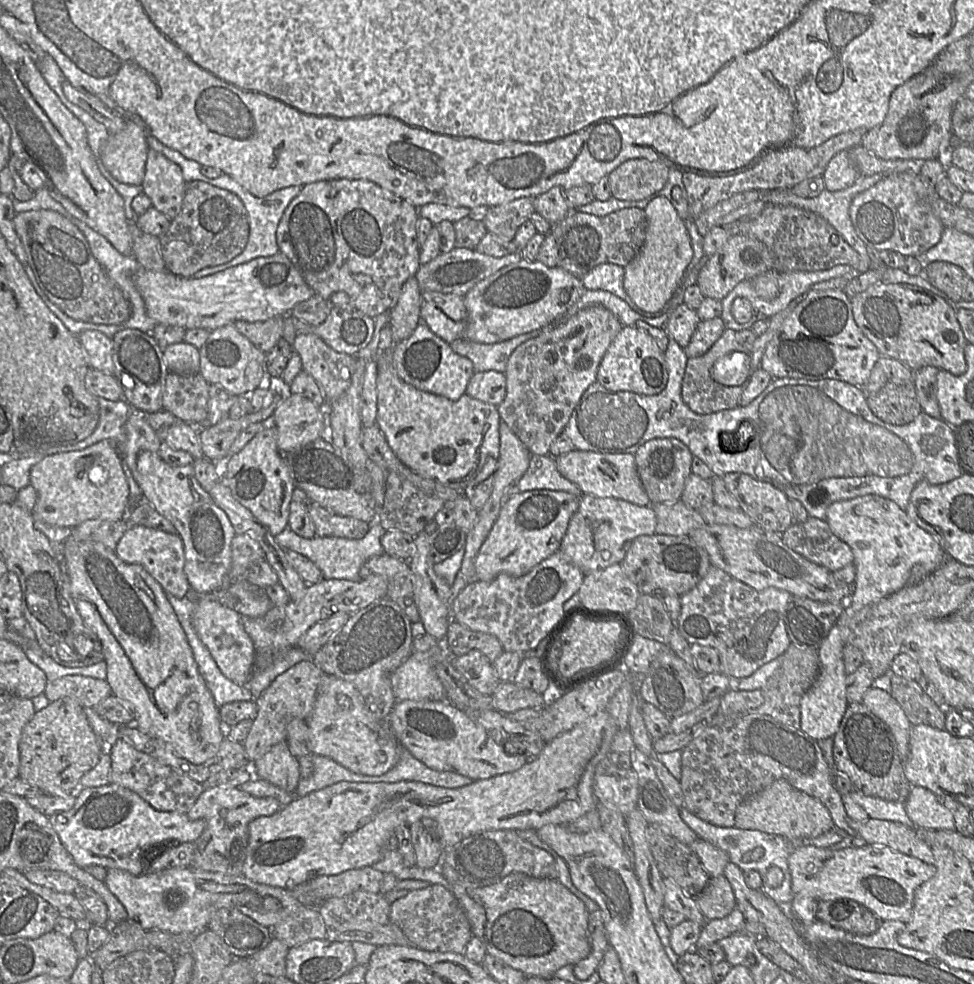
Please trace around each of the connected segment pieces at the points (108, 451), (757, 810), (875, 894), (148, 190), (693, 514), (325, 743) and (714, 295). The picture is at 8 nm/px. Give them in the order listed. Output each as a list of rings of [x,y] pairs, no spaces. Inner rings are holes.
[[[102,440],[81,451],[44,456],[30,470],[37,501],[33,519],[52,526],[75,528],[91,519],[124,520],[129,510],[130,488],[116,444]]]
[[[779,779],[737,807],[734,827],[759,830],[786,839],[811,839],[833,829],[834,823],[828,809],[820,800],[794,788],[786,780]]]
[[[867,844],[861,847],[847,847],[831,850],[812,845],[799,846],[788,857],[793,894],[803,894],[815,900],[849,899],[865,906],[883,921],[899,920],[904,923],[912,917],[913,899],[916,889],[930,880],[936,867],[922,860],[903,854],[882,844]]]
[[[149,150],[141,193],[149,197],[151,207],[169,220],[175,218],[182,206],[185,181],[182,170],[164,155]]]
[[[680,499],[674,503],[651,505],[656,514],[656,533],[682,536],[703,527],[706,522],[698,510],[687,506]]]
[[[323,674],[314,705],[307,718],[308,739],[311,754],[327,756],[345,768],[358,774],[381,775],[390,770],[398,761],[400,743],[387,733],[366,707],[357,688],[345,679],[331,674]]]
[[[744,233],[730,237],[727,242],[707,259],[701,268],[696,284],[705,298],[723,300],[731,290],[744,280],[774,269],[774,255],[760,240]]]

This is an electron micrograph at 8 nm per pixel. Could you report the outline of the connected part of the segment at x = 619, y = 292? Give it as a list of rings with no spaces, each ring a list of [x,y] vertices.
[[[603,263],[597,265],[579,279],[586,290],[608,291],[624,300],[631,309],[641,316],[653,318],[664,314],[662,309],[655,312],[642,310],[632,301],[623,288],[624,272],[624,267],[620,265]]]

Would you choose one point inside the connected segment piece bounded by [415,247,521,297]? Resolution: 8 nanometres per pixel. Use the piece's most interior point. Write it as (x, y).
(457, 271)

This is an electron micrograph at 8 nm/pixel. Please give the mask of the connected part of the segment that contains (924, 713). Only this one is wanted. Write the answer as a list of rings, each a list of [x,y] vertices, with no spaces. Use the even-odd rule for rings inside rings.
[[[891,674],[890,694],[904,710],[912,726],[926,724],[936,729],[945,728],[946,709],[937,705],[916,680]]]

